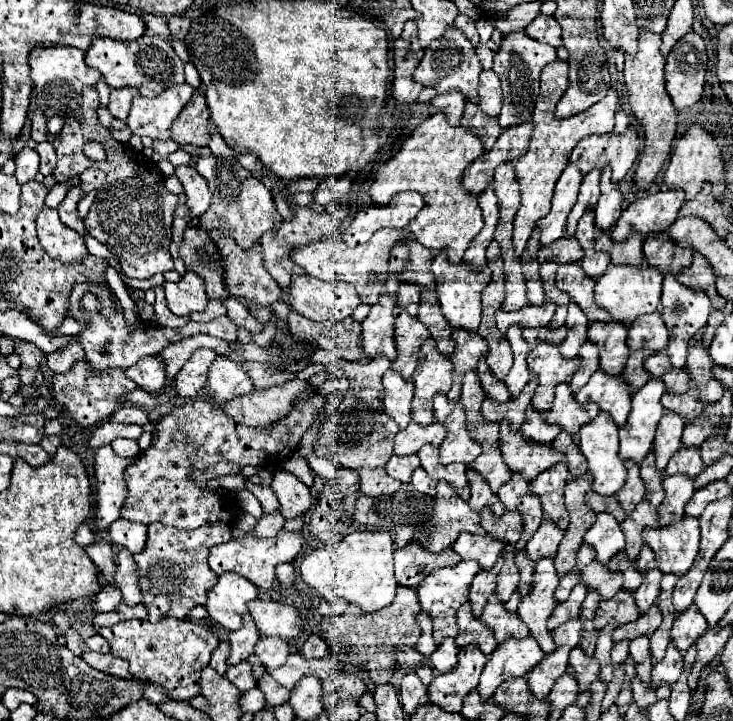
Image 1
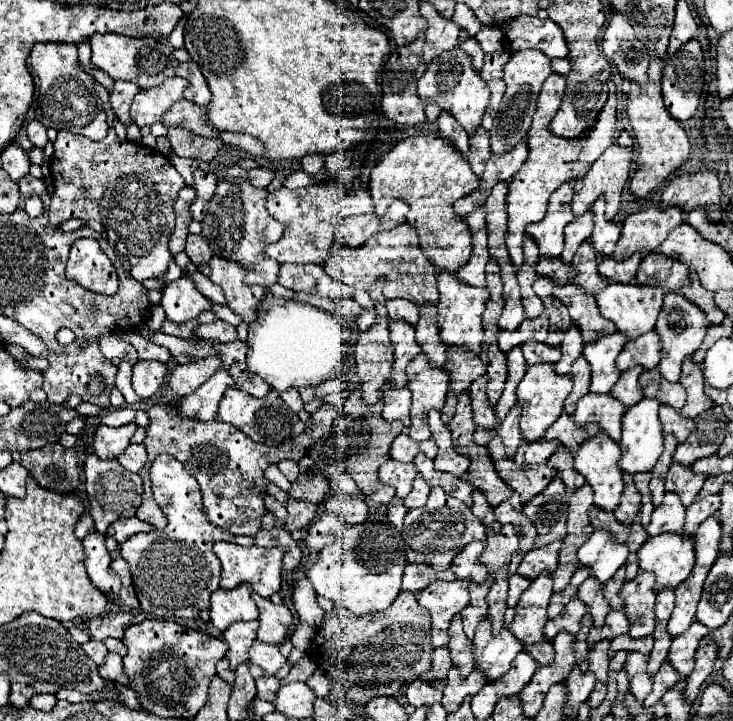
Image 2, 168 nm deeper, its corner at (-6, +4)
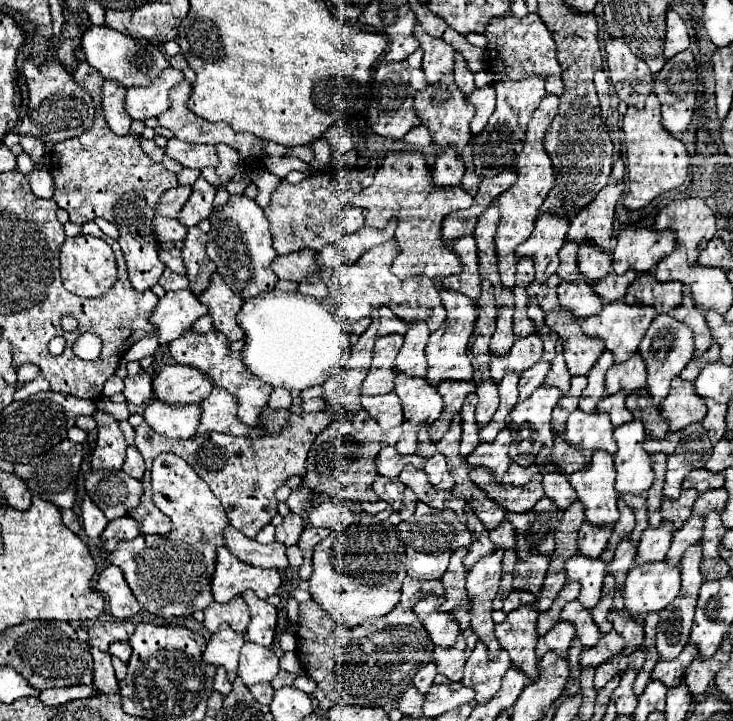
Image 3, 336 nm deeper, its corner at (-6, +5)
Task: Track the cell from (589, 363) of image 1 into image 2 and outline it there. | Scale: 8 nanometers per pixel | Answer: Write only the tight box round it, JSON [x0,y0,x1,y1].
[565,356,591,414]

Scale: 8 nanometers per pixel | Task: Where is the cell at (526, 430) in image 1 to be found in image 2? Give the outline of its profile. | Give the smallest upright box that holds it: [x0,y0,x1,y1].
[515,440,561,464]

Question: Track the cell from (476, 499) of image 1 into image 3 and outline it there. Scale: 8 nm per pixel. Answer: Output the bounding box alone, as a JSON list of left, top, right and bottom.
[463,511,495,571]

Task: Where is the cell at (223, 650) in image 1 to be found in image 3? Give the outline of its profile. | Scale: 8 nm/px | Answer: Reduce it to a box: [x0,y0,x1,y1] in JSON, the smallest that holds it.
[213,669,231,697]

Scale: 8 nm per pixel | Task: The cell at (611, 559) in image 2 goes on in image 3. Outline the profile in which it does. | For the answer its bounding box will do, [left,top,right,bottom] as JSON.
[565,557,607,609]

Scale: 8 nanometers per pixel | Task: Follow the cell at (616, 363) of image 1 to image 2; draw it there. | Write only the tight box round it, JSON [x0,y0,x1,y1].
[583,330,627,394]

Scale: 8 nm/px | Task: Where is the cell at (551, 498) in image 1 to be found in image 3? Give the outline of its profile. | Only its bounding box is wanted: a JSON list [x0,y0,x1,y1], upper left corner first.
[509,497,561,559]

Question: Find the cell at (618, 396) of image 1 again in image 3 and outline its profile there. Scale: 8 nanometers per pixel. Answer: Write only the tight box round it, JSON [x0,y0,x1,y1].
[563,409,617,455]

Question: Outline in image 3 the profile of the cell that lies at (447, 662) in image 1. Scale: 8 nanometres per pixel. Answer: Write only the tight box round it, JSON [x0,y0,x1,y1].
[413,663,437,693]

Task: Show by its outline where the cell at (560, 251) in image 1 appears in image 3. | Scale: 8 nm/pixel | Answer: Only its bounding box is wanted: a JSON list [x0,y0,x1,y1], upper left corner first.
[525,275,559,311]

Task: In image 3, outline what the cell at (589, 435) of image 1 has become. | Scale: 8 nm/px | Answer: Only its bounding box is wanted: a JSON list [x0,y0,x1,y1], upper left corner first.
[569,451,619,527]

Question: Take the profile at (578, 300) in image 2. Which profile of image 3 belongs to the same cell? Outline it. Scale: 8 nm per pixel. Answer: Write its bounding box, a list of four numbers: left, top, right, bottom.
[545,311,605,375]

